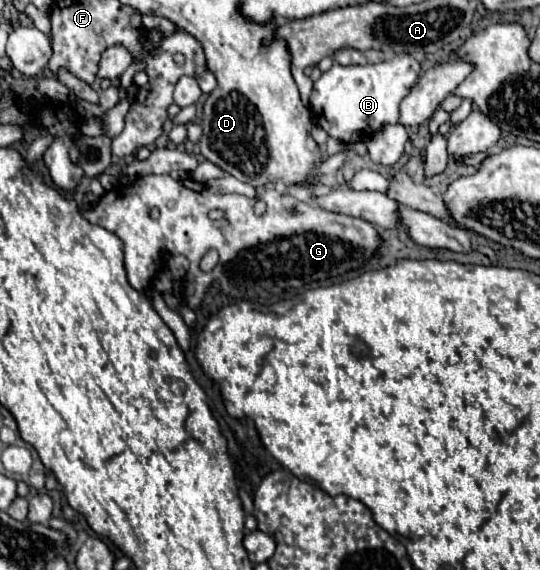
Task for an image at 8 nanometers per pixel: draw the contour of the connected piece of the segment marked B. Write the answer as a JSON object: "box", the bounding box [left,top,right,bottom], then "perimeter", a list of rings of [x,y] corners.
{"box":[310,54,420,144],"perimeter":[[[396,54],[384,62],[366,66],[334,64],[318,82],[314,82],[310,98],[314,122],[344,144],[366,140],[366,136],[386,124],[398,124],[400,102],[418,80],[420,68],[420,62],[412,54]]]}

